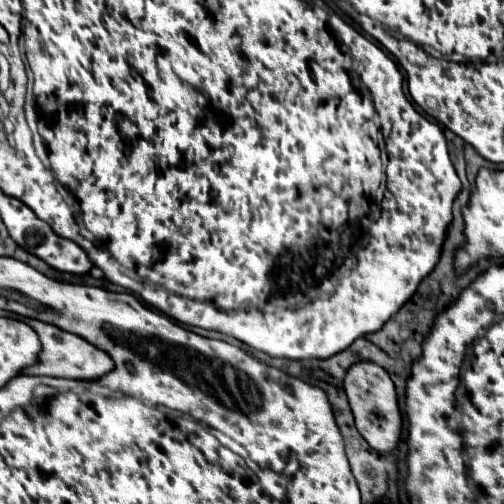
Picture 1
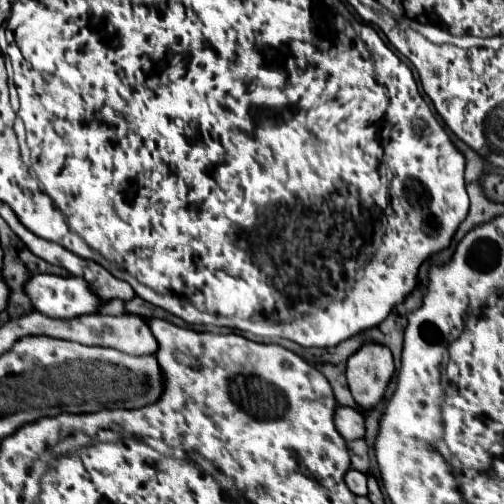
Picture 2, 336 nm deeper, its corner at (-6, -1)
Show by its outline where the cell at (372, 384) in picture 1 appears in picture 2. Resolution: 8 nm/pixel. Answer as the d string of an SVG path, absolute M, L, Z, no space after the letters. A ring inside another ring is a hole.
M367 343L347 361L347 383L359 407L375 407L393 375L393 357L385 345Z

